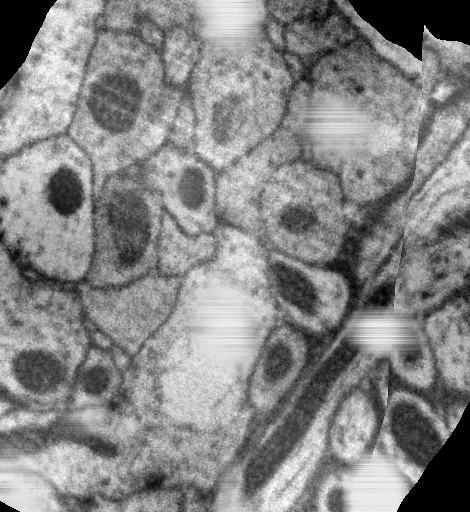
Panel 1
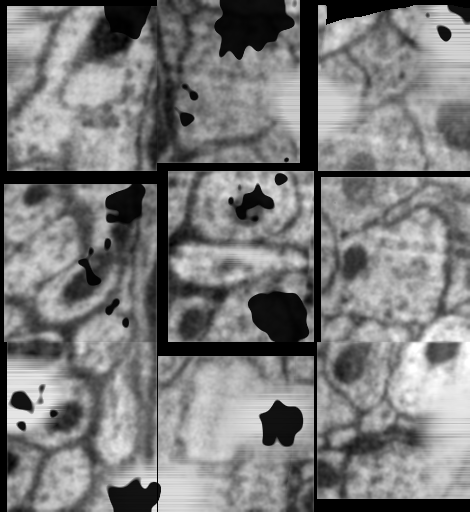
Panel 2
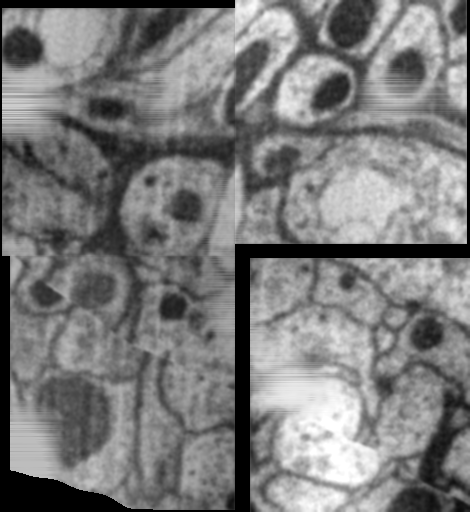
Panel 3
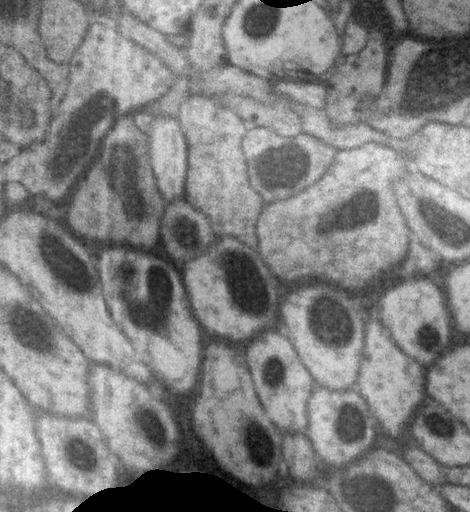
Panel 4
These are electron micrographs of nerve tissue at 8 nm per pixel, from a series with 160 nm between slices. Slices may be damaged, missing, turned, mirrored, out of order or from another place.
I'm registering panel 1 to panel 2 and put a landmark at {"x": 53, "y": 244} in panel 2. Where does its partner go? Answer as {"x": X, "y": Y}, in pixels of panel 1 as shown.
{"x": 444, "y": 299}

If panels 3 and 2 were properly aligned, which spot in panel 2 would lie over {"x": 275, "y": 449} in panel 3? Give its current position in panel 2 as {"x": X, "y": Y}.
{"x": 467, "y": 332}

